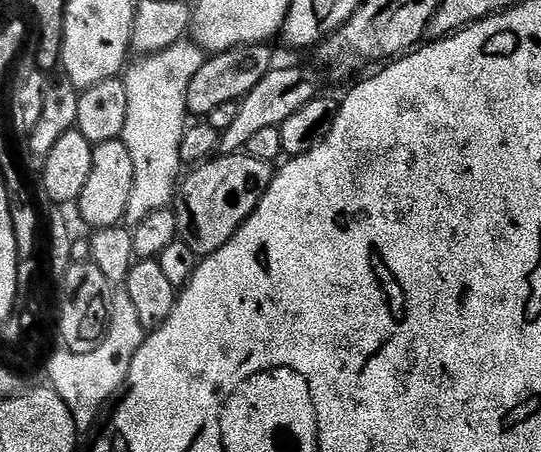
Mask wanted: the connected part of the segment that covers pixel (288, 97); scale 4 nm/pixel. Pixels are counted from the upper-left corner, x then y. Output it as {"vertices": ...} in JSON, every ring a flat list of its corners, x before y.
{"vertices":[[284,66,273,68,258,84,254,84,246,97,239,99,238,117,234,119,234,124,226,128,220,135,219,153,238,154,247,147,250,136,254,132,259,132,261,128,271,126,281,126,286,120,286,116,294,116,298,108,306,105,310,99,317,97,321,93,320,78,312,70,303,70,300,66]]}

